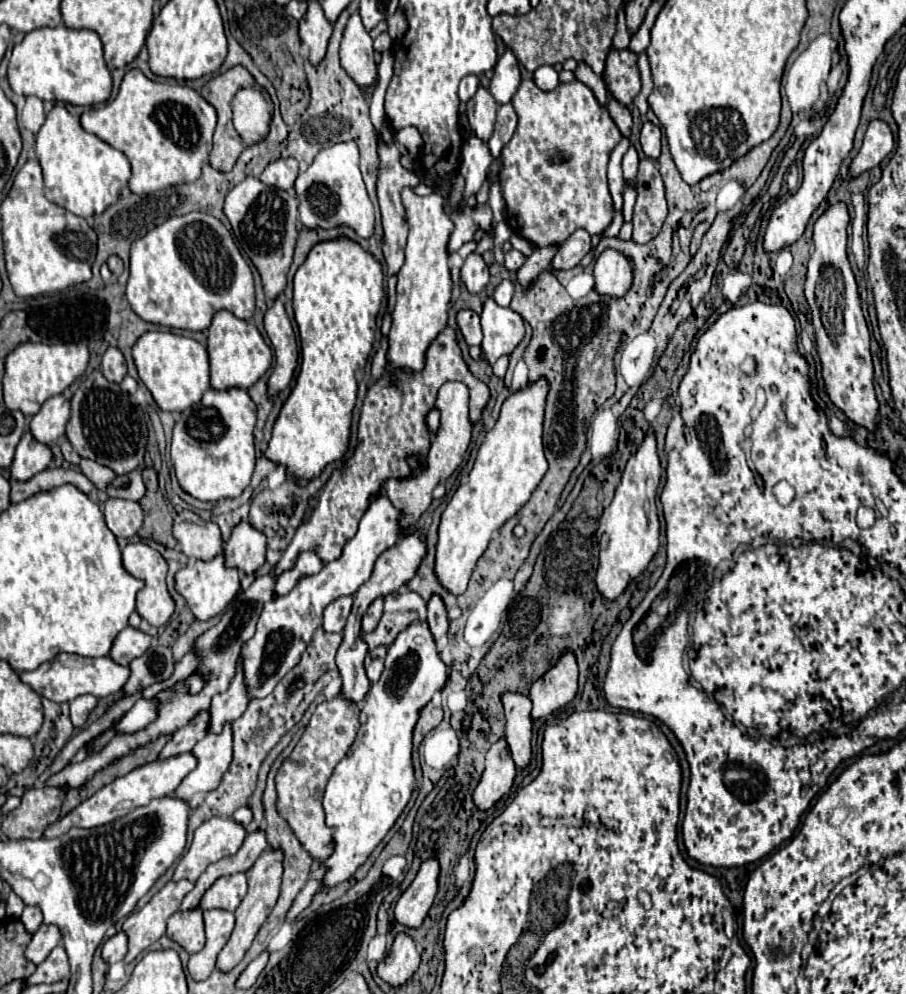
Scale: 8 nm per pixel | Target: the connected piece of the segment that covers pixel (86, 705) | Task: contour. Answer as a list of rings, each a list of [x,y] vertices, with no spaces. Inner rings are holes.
[[[80,695],[70,703],[70,719],[74,727],[82,727],[88,719],[88,713],[96,707],[96,697],[94,695]]]

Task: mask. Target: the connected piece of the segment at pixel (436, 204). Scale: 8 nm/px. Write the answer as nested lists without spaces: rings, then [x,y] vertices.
[[[410,187],[402,191],[402,203],[406,207],[406,221],[408,221],[408,243],[406,243],[406,261],[402,269],[398,271],[398,301],[392,311],[392,329],[388,333],[388,365],[386,369],[396,367],[408,367],[412,371],[424,369],[424,351],[428,349],[428,343],[436,339],[436,335],[446,327],[448,321],[448,303],[452,295],[452,279],[450,279],[450,267],[448,267],[448,239],[454,229],[452,219],[444,211],[444,197],[442,193],[434,191],[430,195],[416,195]]]

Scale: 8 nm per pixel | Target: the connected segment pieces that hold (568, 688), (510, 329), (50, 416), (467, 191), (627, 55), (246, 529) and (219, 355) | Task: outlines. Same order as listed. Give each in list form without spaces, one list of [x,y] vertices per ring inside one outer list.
[[[566,649],[558,663],[552,665],[544,677],[540,677],[532,689],[530,689],[530,699],[532,699],[532,719],[540,719],[550,715],[552,711],[564,707],[576,697],[578,691],[578,665],[576,665],[576,655]]]
[[[492,297],[482,303],[482,349],[488,363],[496,363],[500,355],[510,355],[524,339],[524,321],[510,307],[500,307]]]
[[[64,395],[50,397],[42,403],[42,409],[32,417],[30,431],[40,439],[40,443],[56,443],[64,435],[66,423],[70,419],[70,399]]]
[[[470,135],[460,151],[460,175],[464,177],[464,201],[470,195],[476,195],[486,181],[486,169],[492,163],[492,155],[488,155],[488,145],[480,143],[476,135]]]
[[[610,47],[606,55],[606,69],[602,73],[610,95],[618,99],[620,105],[632,107],[634,97],[640,93],[640,71],[638,55],[630,49]]]
[[[242,521],[234,527],[230,541],[224,547],[226,567],[236,567],[238,571],[252,575],[264,565],[266,537],[256,531],[250,523]]]
[[[218,311],[208,329],[208,355],[210,355],[210,381],[214,389],[248,389],[270,367],[272,349],[266,345],[254,323],[234,317],[230,311]]]

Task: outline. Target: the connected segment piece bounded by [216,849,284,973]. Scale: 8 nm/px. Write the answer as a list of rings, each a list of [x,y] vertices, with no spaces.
[[[264,851],[258,861],[254,863],[254,867],[246,873],[248,877],[248,893],[244,897],[244,903],[240,903],[240,907],[234,911],[234,917],[236,917],[236,927],[228,939],[228,943],[224,945],[224,949],[218,953],[218,959],[216,959],[216,969],[222,971],[222,973],[230,973],[240,961],[242,957],[246,955],[246,951],[250,949],[258,929],[262,927],[262,923],[266,921],[266,917],[270,915],[270,911],[274,909],[276,905],[276,899],[278,899],[278,893],[280,893],[280,879],[282,879],[282,855],[280,851]]]

